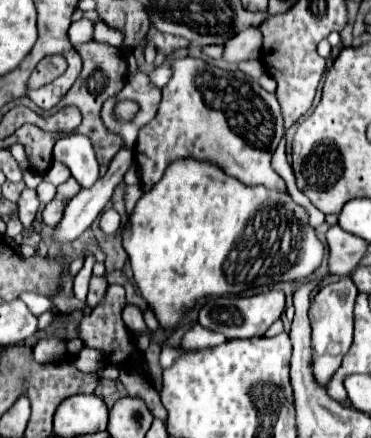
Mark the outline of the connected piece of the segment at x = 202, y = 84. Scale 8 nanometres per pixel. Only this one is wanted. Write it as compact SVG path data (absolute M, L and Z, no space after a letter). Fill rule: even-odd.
M182 58L174 62L174 76L162 90L162 102L156 118L152 118L152 122L148 122L138 134L134 162L136 168L140 170L142 190L150 190L164 176L168 164L180 156L210 160L218 164L226 174L238 178L248 186L264 184L268 188L284 190L286 188L284 180L270 166L272 152L276 150L282 136L284 136L284 124L282 124L280 104L276 96L266 92L254 78L250 78L240 70L222 70L216 66L212 68L204 60Z

